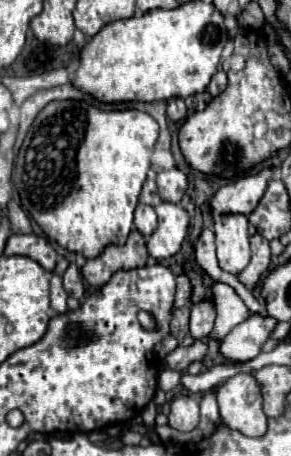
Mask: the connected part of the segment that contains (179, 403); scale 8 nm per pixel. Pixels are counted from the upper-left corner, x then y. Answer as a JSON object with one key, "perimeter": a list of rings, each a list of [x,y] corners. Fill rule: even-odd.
{"perimeter":[[[177,396],[171,402],[171,414],[169,414],[169,426],[179,432],[191,432],[199,424],[199,402],[189,396]]]}

